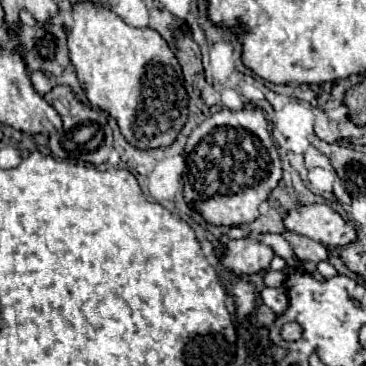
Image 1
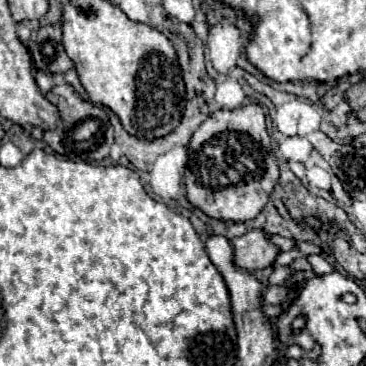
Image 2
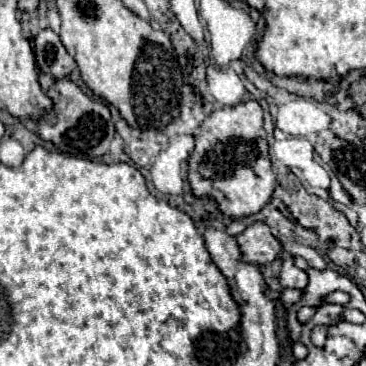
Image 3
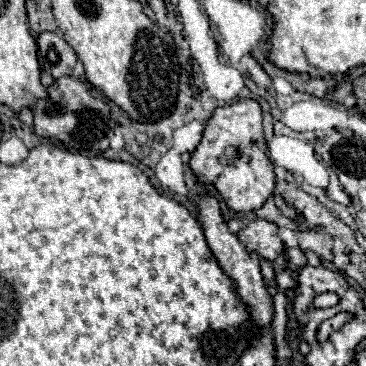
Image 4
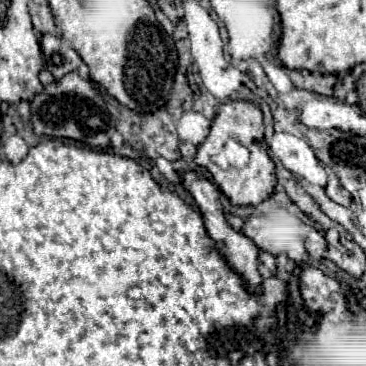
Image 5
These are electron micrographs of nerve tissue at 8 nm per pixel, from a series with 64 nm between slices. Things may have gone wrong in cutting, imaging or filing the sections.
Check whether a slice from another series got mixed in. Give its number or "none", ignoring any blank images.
none

